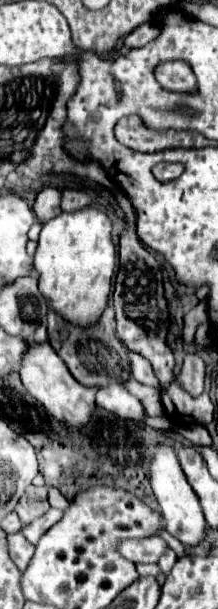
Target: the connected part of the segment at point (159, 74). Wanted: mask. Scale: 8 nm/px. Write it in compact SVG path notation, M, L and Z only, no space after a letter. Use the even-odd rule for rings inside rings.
M174 60L174 62L164 62L162 66L156 68L156 78L164 90L170 92L186 92L194 94L196 92L196 76L192 68L186 62Z

